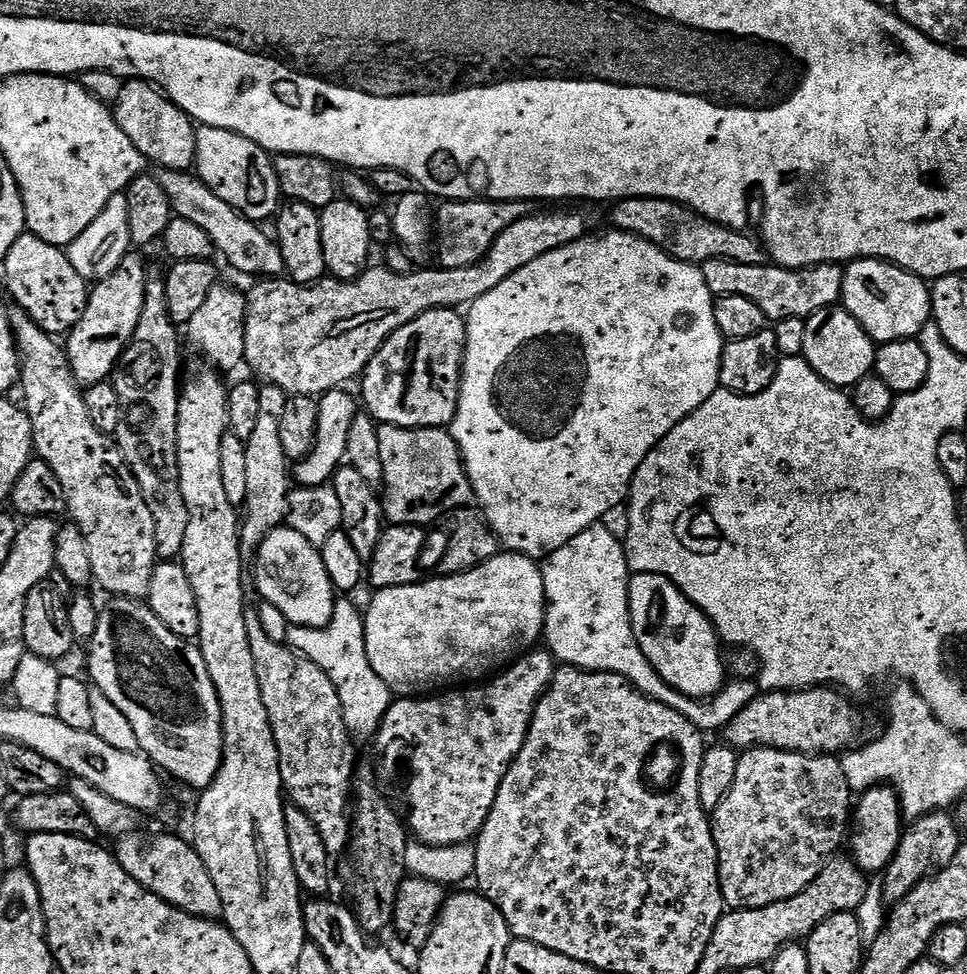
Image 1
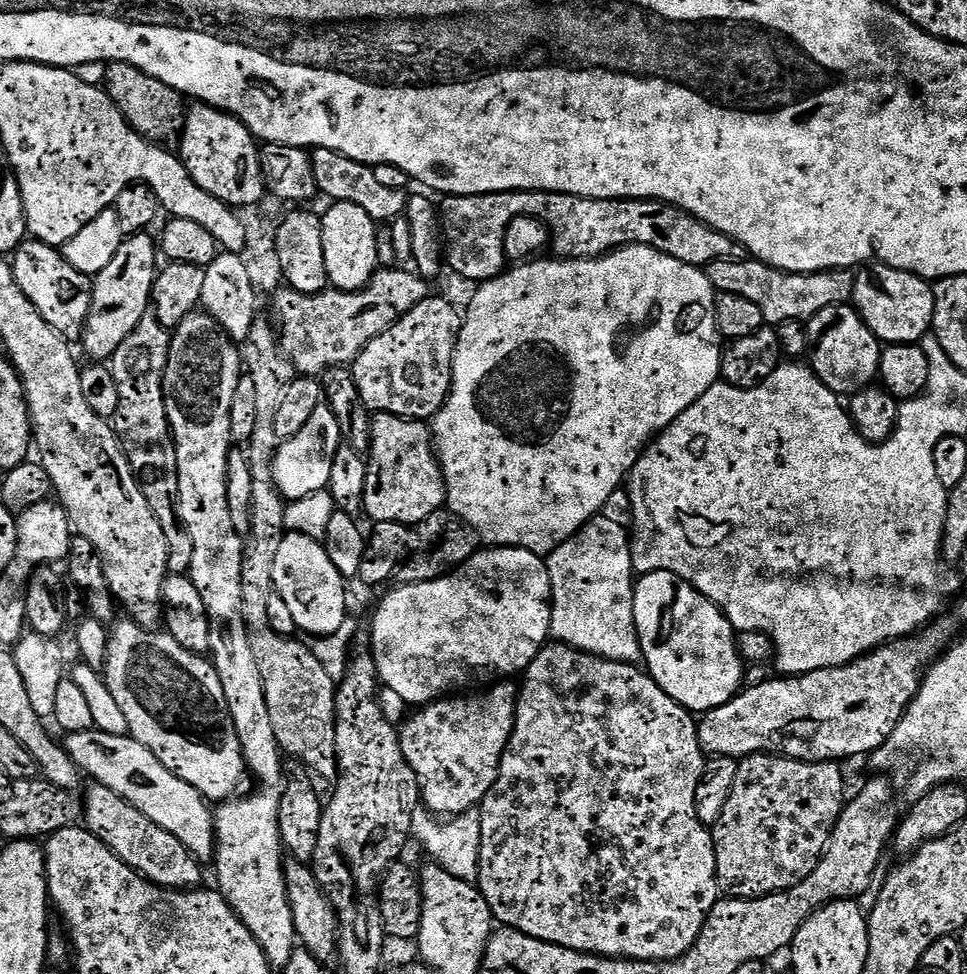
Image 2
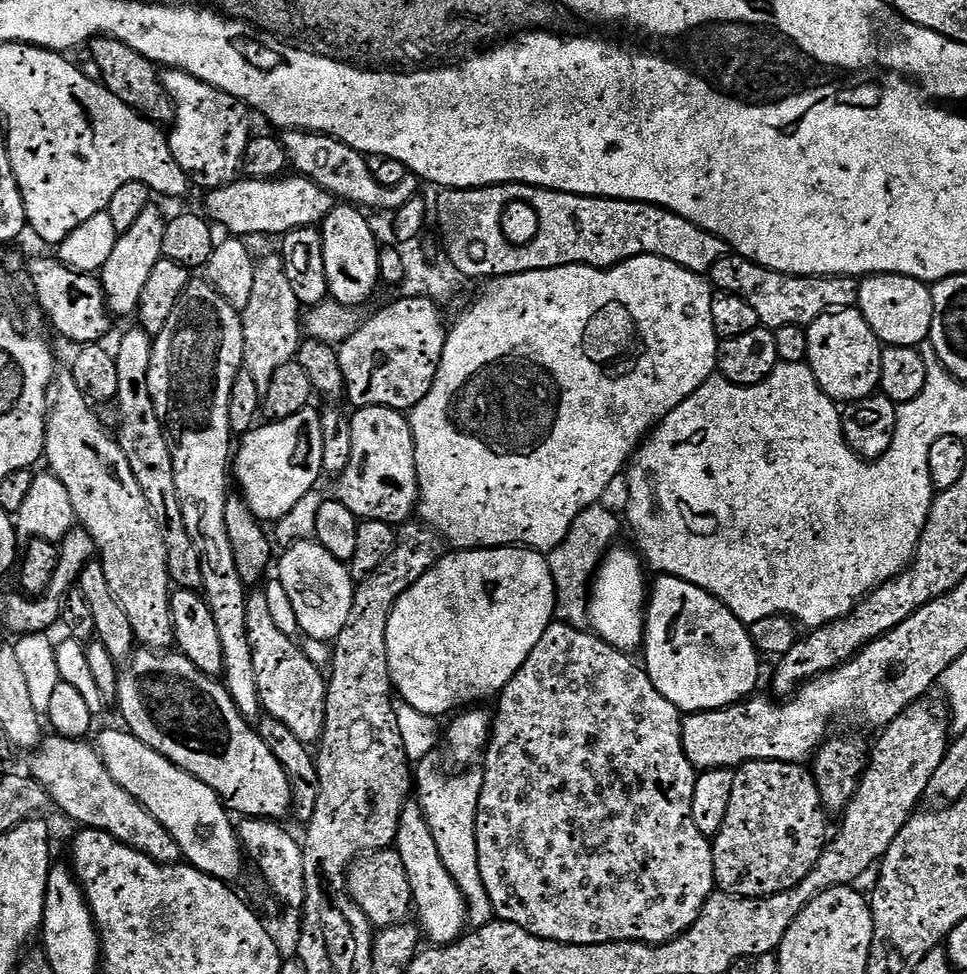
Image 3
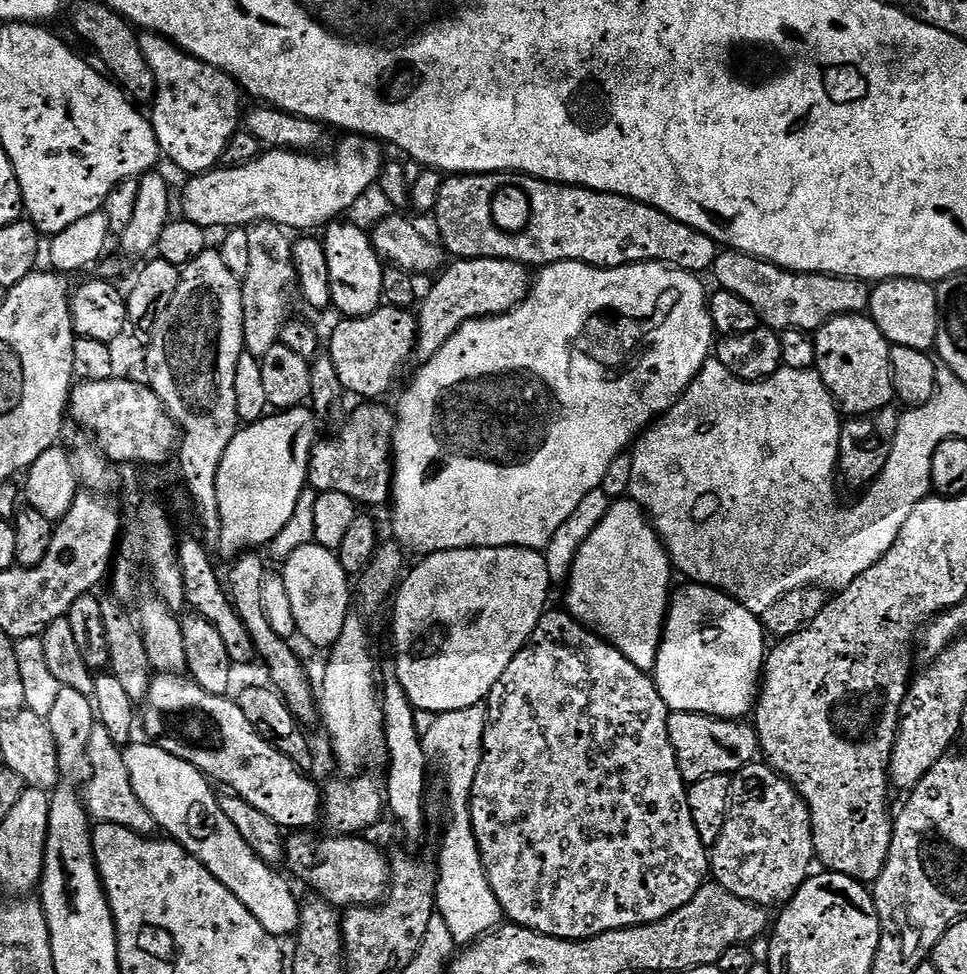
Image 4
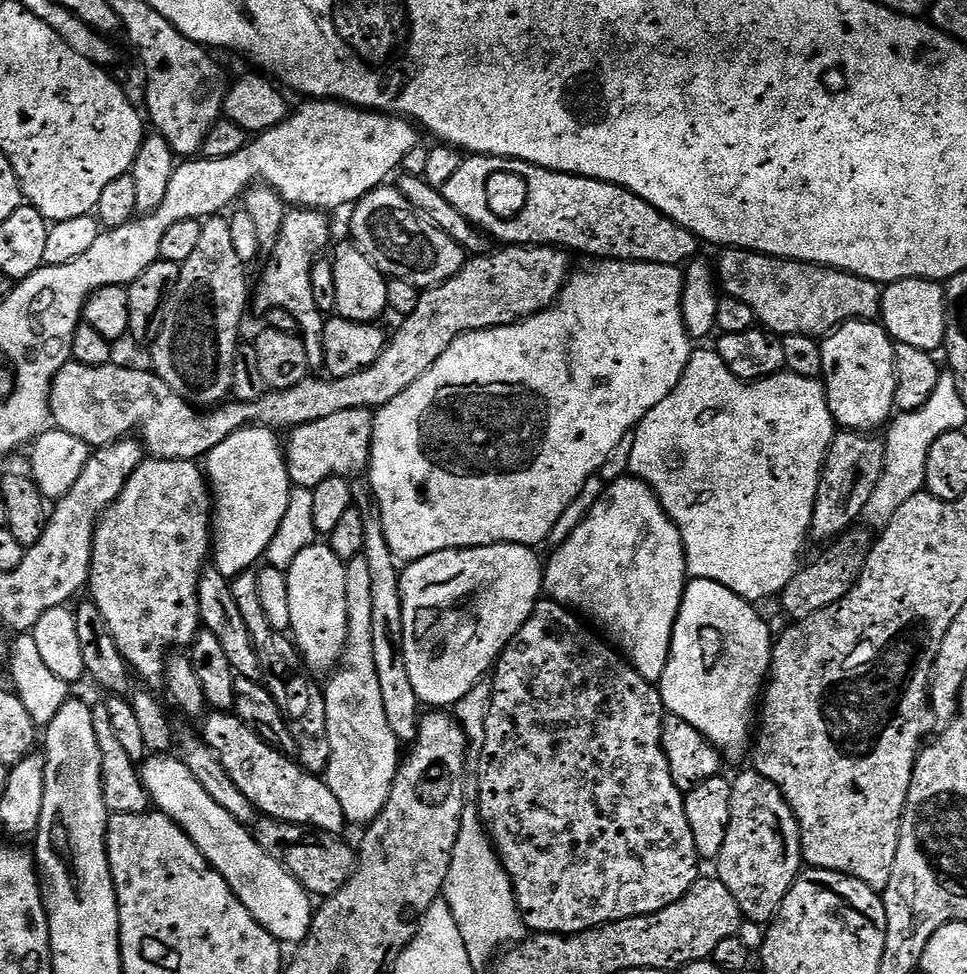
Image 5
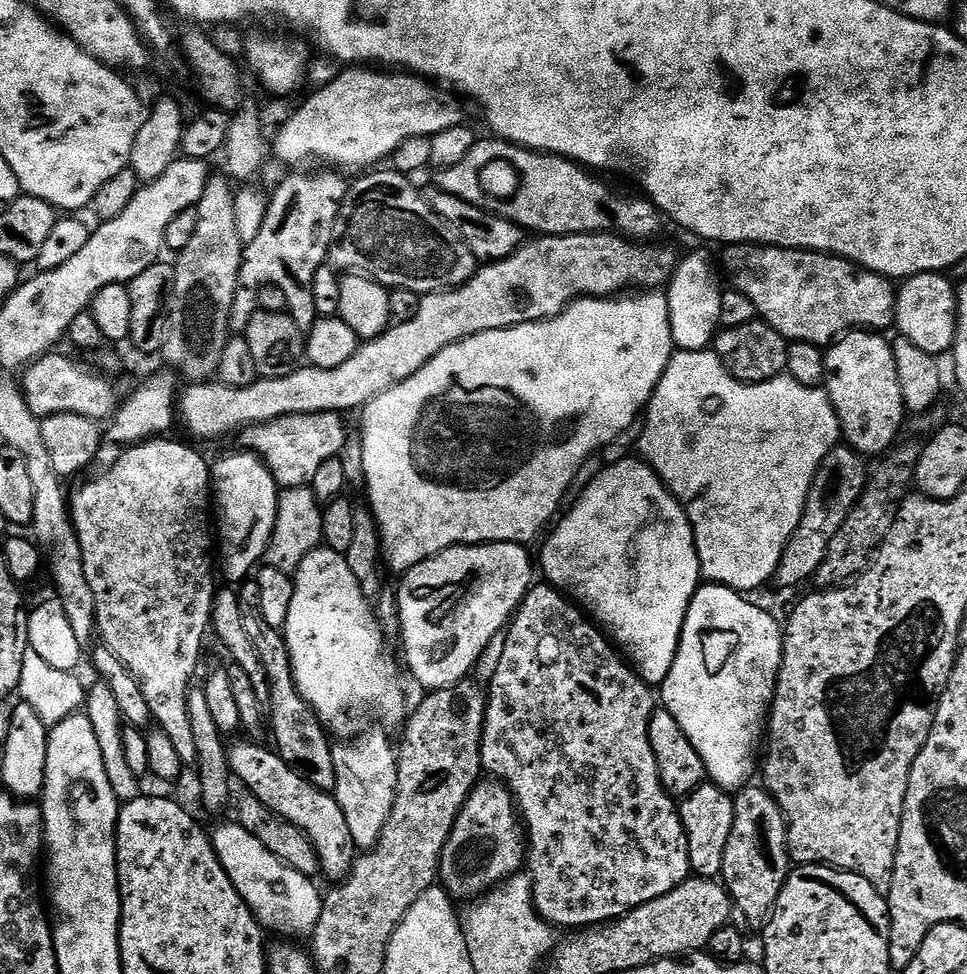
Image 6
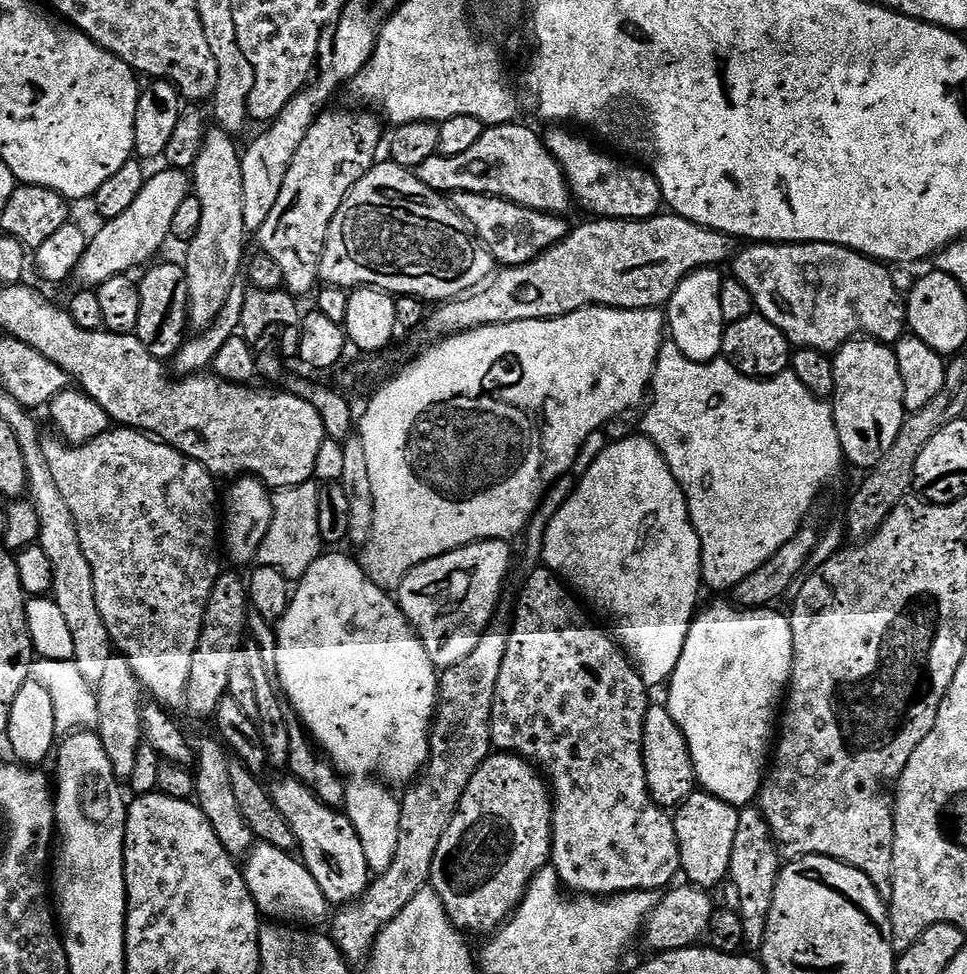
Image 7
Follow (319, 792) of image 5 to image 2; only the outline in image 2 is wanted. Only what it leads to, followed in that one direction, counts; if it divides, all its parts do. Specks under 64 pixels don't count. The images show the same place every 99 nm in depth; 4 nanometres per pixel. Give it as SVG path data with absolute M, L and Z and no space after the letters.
M124 618L111 625L102 675L122 714L126 714L128 735L146 746L146 750L150 750L150 754L166 766L166 770L194 786L194 790L198 790L209 802L233 799L241 791L239 788L246 777L244 755L238 742L238 730L234 730L234 718L230 718L230 710L226 706L222 682L211 659L178 646L167 631L144 628Z

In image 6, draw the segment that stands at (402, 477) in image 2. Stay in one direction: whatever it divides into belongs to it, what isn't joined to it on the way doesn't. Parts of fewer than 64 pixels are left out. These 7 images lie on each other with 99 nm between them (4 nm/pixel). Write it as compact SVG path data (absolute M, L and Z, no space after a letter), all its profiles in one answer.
M339 412L318 414L290 414L274 418L265 424L251 424L239 433L239 447L254 453L270 470L281 489L303 488L311 485L314 473L324 462L339 457L350 434L344 425L345 417Z

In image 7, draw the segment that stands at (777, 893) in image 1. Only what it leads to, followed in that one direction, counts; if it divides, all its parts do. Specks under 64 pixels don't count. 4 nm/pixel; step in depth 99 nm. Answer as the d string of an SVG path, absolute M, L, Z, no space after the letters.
M744 806L740 808L738 834L734 834L734 854L730 854L729 877L738 886L740 917L744 948L759 950L766 938L766 926L770 918L770 906L774 902L774 886L780 877L782 857L776 843L772 840L772 831L759 807Z

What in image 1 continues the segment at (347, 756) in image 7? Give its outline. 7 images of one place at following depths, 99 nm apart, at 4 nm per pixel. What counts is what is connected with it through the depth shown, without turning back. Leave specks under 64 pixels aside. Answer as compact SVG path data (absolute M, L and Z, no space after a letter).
M281 526L275 528L256 552L254 561L256 567L256 588L260 591L260 600L265 604L278 606L282 614L286 614L289 625L298 628L325 628L336 609L338 599L337 589L330 582L330 574L326 574L326 566L320 557L320 549L312 544L298 530Z

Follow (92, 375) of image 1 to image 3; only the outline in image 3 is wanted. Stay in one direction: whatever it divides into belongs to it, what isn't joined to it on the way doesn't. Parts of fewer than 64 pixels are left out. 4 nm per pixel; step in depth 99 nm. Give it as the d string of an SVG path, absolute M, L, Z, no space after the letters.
M149 206L142 210L142 214L138 214L138 219L134 221L134 226L130 226L130 230L117 235L114 250L110 258L106 258L106 266L98 273L98 279L104 285L104 297L108 303L109 313L113 317L131 317L135 313L146 281L162 258L162 234L165 223L166 216L163 216L156 206Z

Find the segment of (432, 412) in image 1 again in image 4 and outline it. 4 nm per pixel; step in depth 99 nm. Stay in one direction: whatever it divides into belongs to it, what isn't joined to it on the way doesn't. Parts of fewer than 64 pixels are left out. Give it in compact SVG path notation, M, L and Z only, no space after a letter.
M381 306L369 316L357 316L355 318L341 319L341 324L332 332L332 341L327 341L326 352L332 357L334 370L338 370L338 378L342 378L342 386L345 393L360 398L384 398L392 388L400 367L414 356L416 347L416 316L407 308L394 308Z

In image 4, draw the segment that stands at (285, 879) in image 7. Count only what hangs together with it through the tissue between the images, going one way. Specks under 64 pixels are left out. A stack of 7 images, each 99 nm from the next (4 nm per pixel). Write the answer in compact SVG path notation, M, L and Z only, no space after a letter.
M154 742L143 743L127 745L123 749L124 761L134 794L138 794L142 806L154 814L157 829L164 831L165 828L171 839L198 858L198 862L202 862L202 866L206 866L206 870L210 870L210 874L214 874L214 878L218 878L218 882L222 882L222 886L226 886L226 890L230 890L230 894L234 894L234 898L238 898L258 922L262 922L271 936L291 937L300 926L301 901L296 901L291 886L276 873L279 871L262 862L262 858L246 846L242 834L238 834L230 818L222 814L217 793L212 793L213 785L208 777L190 766L190 762L166 754L166 750Z

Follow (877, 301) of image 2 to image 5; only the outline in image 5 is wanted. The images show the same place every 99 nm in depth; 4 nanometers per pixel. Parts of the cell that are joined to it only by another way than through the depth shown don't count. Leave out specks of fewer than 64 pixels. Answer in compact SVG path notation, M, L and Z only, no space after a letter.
M918 278L899 280L883 289L880 320L896 344L918 346L918 350L933 354L944 348L948 329L948 303L944 297L944 289L943 283Z

